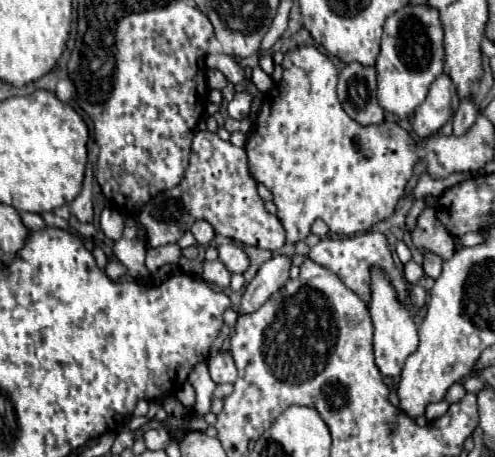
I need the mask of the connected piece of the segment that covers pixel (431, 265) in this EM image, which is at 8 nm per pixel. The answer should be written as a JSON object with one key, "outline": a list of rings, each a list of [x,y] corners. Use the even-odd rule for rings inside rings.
{"outline":[[[427,252],[425,254],[425,260],[423,260],[423,270],[427,276],[431,278],[439,278],[439,272],[443,268],[443,258],[437,256],[435,252]]]}

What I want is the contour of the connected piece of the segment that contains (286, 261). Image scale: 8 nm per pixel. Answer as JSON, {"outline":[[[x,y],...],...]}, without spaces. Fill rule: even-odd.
{"outline":[[[277,254],[269,258],[245,288],[239,312],[253,312],[257,310],[273,292],[277,292],[289,280],[291,258],[285,254]]]}

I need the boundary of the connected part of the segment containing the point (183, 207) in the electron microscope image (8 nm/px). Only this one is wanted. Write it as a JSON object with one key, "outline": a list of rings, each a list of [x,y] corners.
{"outline":[[[209,130],[195,134],[189,168],[181,184],[157,194],[141,208],[141,216],[133,220],[145,228],[149,248],[177,242],[189,228],[189,222],[193,224],[197,220],[207,220],[217,234],[247,246],[279,250],[285,244],[285,228],[275,214],[265,210],[247,164],[247,152],[231,142],[223,142]]]}

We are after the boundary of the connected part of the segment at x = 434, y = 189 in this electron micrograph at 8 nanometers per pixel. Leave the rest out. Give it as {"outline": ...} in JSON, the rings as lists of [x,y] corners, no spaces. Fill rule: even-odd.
{"outline":[[[459,172],[459,174],[451,174],[447,178],[441,178],[441,180],[433,180],[429,174],[423,174],[423,178],[419,180],[419,184],[415,186],[413,190],[413,198],[427,198],[427,196],[441,196],[447,188],[459,184],[467,180],[467,174],[465,172]]]}

